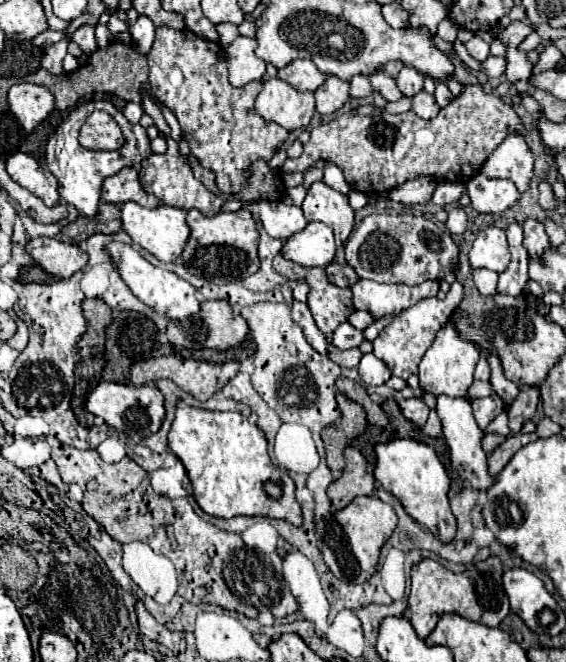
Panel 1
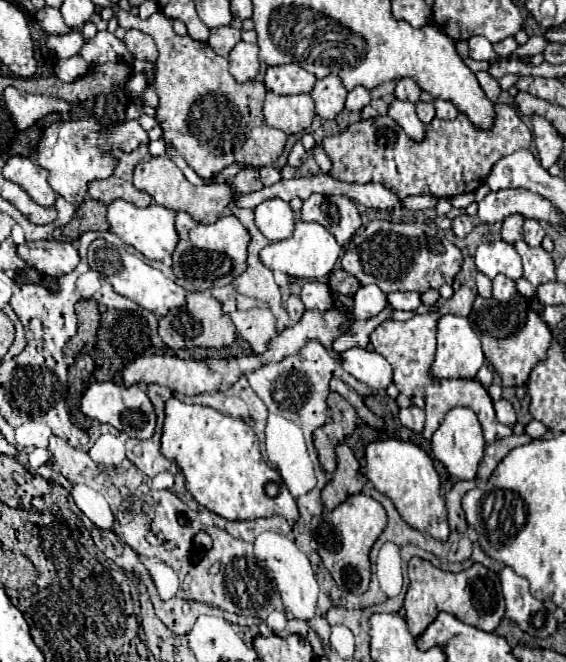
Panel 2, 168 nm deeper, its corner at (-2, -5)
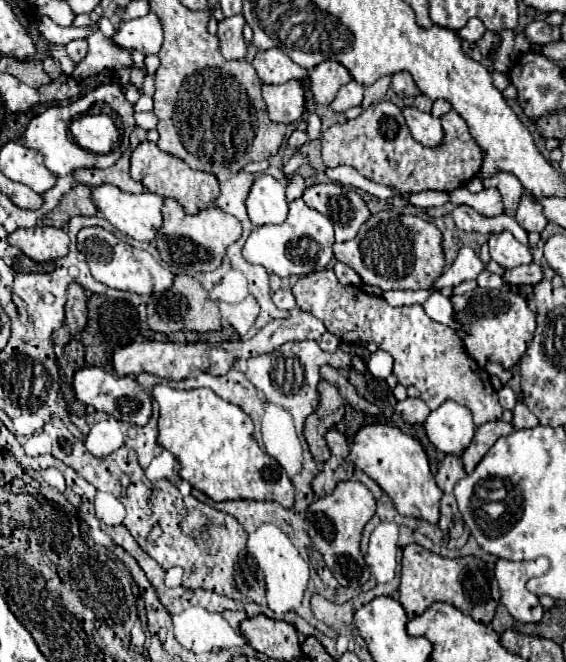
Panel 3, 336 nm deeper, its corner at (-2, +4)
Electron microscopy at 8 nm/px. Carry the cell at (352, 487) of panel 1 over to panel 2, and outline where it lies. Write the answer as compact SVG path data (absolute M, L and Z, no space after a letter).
M338 444L336 454L338 468L334 472L334 478L322 490L322 500L328 510L334 510L348 496L360 494L366 484L366 476L360 472L360 462L356 460L354 452L346 444Z

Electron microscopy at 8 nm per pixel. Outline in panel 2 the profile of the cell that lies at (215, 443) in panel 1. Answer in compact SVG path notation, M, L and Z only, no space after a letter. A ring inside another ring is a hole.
M170 398L166 402L166 420L164 420L164 434L162 434L162 454L176 462L180 470L186 476L186 488L194 496L194 500L208 508L210 512L226 518L226 520L256 520L256 518L270 518L270 516L282 516L286 518L292 526L298 520L298 508L296 500L284 486L284 480L276 470L272 470L262 454L260 454L260 444L254 434L254 430L244 422L244 420L234 420L230 416L224 416L212 408L206 406L186 406L178 398ZM274 482L280 486L278 496L270 498L266 494L266 484Z

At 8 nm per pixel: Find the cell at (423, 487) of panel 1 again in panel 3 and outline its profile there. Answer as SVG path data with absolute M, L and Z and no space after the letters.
M364 425L354 435L348 459L356 469L372 477L392 499L400 515L422 517L436 525L440 519L440 487L434 481L434 475L428 465L428 457L418 439L402 433L398 427L390 425Z

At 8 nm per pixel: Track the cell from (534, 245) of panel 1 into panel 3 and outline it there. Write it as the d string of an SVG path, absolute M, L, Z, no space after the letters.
M524 193L520 203L518 203L518 209L516 209L516 215L514 219L518 221L518 225L526 231L542 231L548 223L544 211L542 211L542 205L536 203L536 199L530 195L530 193Z

